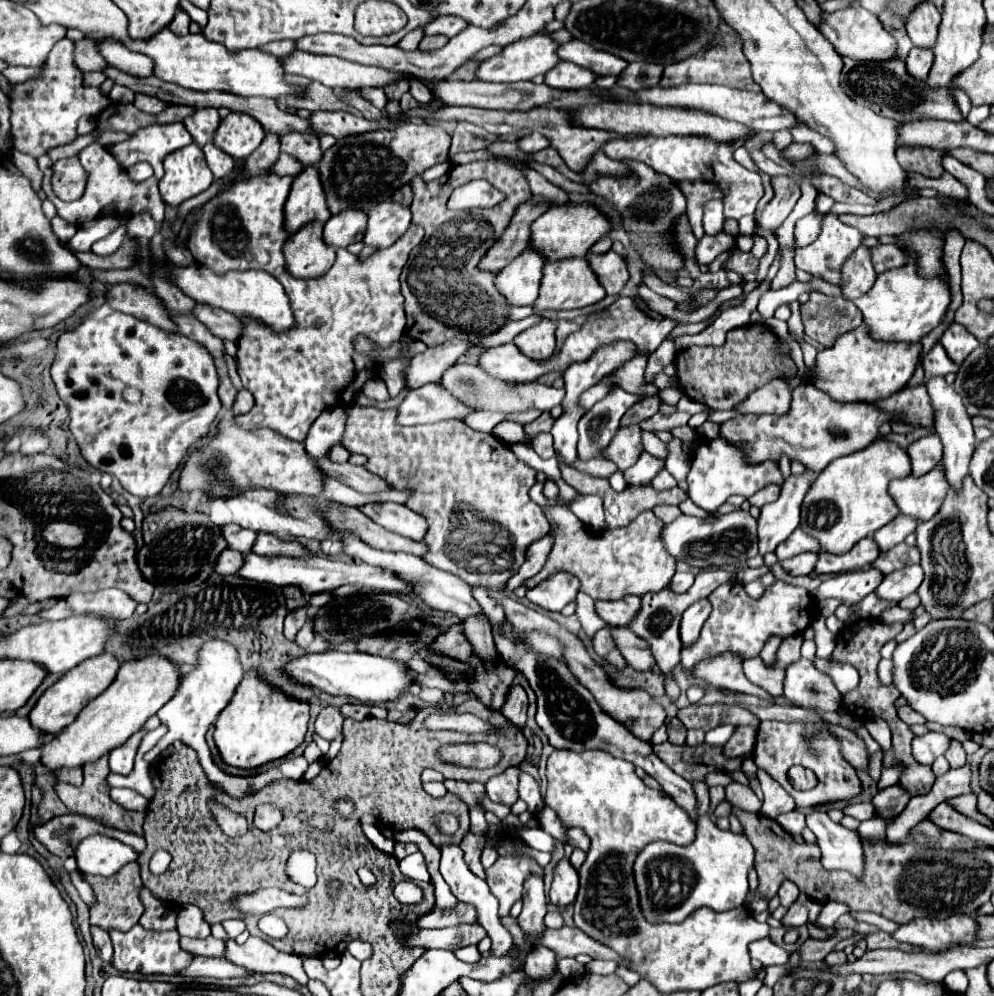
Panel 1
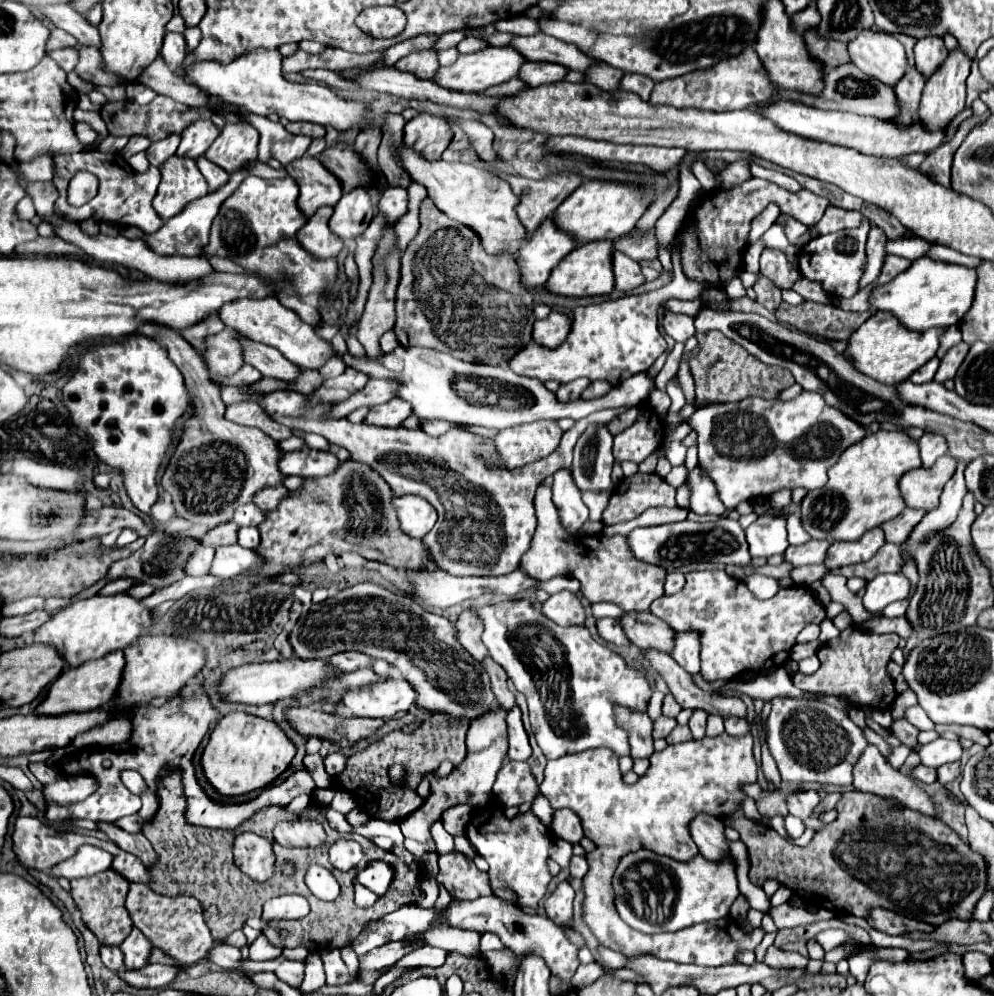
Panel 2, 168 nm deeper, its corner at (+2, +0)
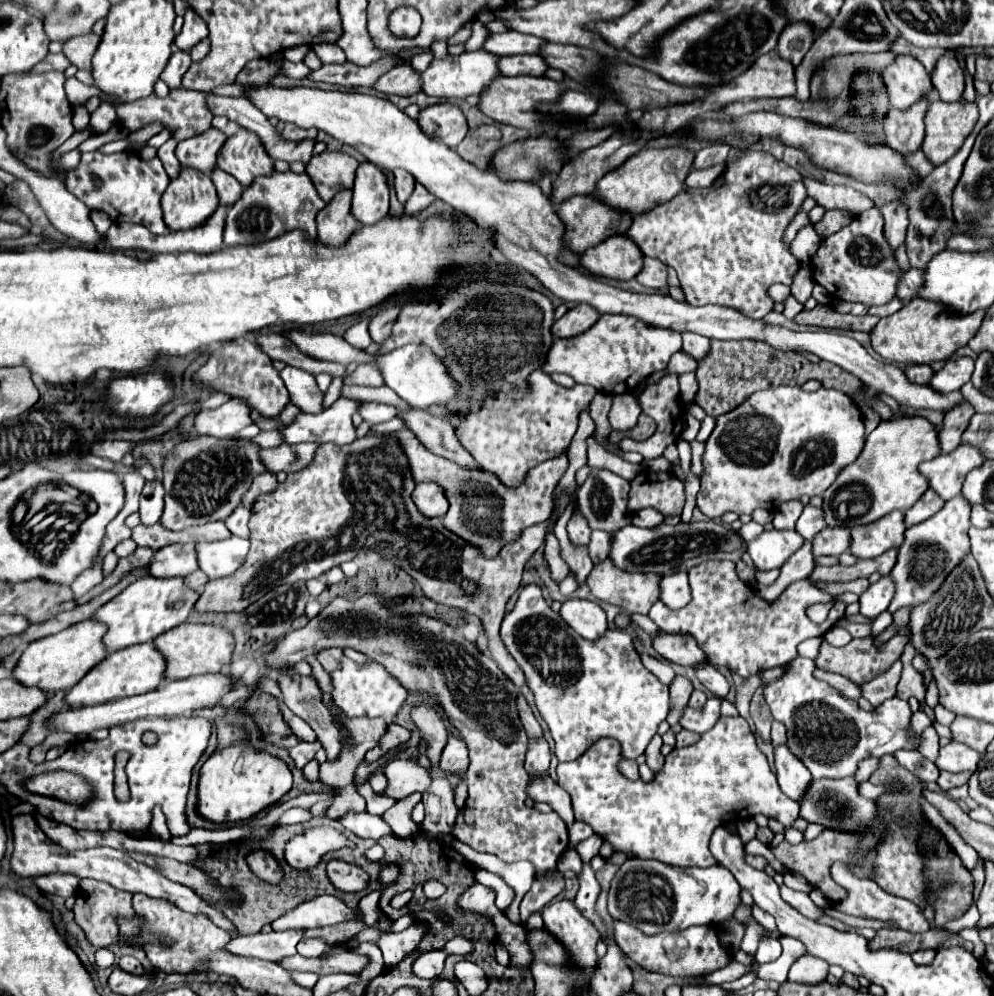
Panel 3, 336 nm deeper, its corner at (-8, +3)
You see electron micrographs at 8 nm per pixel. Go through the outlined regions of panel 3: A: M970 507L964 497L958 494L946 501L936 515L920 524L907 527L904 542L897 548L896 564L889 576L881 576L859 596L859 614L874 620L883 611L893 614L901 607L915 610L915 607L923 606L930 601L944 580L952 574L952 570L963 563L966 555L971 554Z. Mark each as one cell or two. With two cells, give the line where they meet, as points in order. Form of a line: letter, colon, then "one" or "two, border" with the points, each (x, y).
A: two, border (889, 575), (894, 591), (887, 610)

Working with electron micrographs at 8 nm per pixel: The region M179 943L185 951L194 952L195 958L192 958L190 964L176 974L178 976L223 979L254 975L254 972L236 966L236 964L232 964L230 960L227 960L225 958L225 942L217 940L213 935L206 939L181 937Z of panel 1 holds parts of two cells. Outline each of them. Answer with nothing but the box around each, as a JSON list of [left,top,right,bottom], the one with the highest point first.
[[179,935,226,958],[176,956,254,979]]

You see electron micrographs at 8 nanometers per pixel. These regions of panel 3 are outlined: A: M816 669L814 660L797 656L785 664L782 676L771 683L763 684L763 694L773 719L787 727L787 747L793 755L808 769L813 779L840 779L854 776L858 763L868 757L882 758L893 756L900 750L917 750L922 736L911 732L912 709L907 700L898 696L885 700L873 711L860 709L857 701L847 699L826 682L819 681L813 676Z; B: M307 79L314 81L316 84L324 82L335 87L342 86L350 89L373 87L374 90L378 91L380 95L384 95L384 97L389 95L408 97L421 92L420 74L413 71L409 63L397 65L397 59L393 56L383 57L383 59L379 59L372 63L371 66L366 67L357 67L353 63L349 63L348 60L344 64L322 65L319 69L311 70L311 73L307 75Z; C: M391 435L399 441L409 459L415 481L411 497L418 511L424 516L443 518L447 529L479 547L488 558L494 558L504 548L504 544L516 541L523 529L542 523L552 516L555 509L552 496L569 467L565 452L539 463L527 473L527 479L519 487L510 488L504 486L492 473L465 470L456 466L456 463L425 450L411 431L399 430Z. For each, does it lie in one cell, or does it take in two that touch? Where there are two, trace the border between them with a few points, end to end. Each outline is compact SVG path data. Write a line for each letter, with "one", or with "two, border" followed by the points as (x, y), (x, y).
A: one
B: two, border (397, 65), (389, 68), (373, 86)
C: two, border (415, 483), (429, 480), (437, 482), (441, 486), (449, 505), (443, 517)

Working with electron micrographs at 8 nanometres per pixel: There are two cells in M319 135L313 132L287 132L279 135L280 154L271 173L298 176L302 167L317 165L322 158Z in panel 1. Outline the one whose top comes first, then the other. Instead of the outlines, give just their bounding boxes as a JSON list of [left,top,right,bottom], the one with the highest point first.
[[279,132,322,167],[271,153,302,176]]

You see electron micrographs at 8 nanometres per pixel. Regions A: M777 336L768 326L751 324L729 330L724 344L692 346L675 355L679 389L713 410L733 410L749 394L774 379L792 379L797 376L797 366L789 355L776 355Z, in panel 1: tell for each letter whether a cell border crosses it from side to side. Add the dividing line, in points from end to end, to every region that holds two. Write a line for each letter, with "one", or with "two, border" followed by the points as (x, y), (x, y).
A: one

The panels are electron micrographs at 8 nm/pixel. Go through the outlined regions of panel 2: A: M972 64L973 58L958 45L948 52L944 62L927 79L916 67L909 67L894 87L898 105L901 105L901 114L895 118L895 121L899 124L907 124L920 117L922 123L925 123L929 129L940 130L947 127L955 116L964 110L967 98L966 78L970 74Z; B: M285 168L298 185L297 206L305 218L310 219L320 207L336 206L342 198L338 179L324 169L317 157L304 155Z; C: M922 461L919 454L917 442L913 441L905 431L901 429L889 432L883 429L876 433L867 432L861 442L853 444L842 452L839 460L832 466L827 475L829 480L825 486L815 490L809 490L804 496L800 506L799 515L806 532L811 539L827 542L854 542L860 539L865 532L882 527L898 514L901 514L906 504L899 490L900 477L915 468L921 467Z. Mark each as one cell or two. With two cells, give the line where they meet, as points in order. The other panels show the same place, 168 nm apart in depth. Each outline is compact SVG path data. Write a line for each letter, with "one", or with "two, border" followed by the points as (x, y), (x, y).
A: two, border (926, 79), (916, 110), (918, 116)
B: one
C: one

